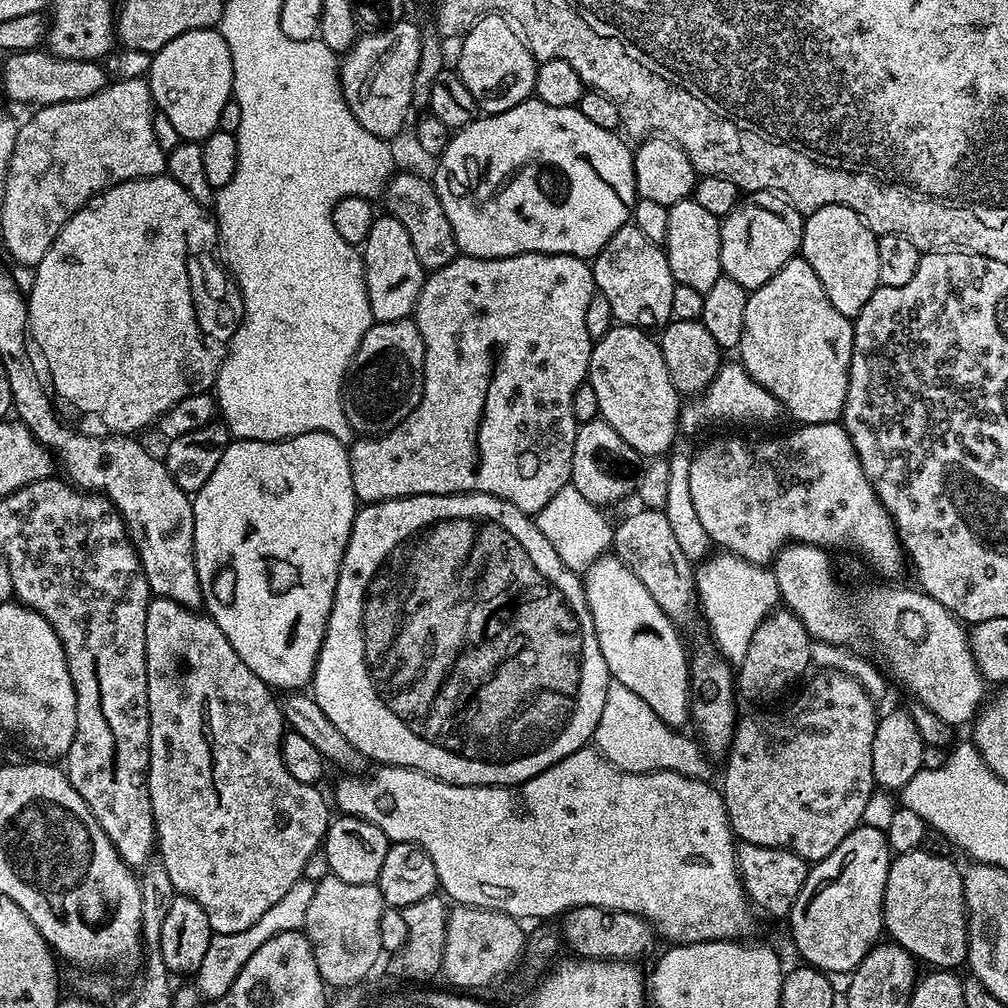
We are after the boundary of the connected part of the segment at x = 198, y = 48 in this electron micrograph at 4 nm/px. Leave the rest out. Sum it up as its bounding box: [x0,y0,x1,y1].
[146,28,233,142]

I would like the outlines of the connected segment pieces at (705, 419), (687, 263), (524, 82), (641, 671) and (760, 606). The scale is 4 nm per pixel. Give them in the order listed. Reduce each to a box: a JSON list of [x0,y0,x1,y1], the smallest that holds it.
[[680,362,782,432],[663,199,722,292],[454,14,538,113],[582,554,692,730],[695,550,781,662]]

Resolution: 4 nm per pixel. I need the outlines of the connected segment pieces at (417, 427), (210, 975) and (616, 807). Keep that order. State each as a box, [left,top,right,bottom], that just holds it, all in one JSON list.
[[349,252,597,514],[194,878,315,1001],[336,747,752,944]]

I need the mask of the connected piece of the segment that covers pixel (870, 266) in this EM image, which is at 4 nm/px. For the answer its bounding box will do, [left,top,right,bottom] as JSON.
[799,206,880,318]

